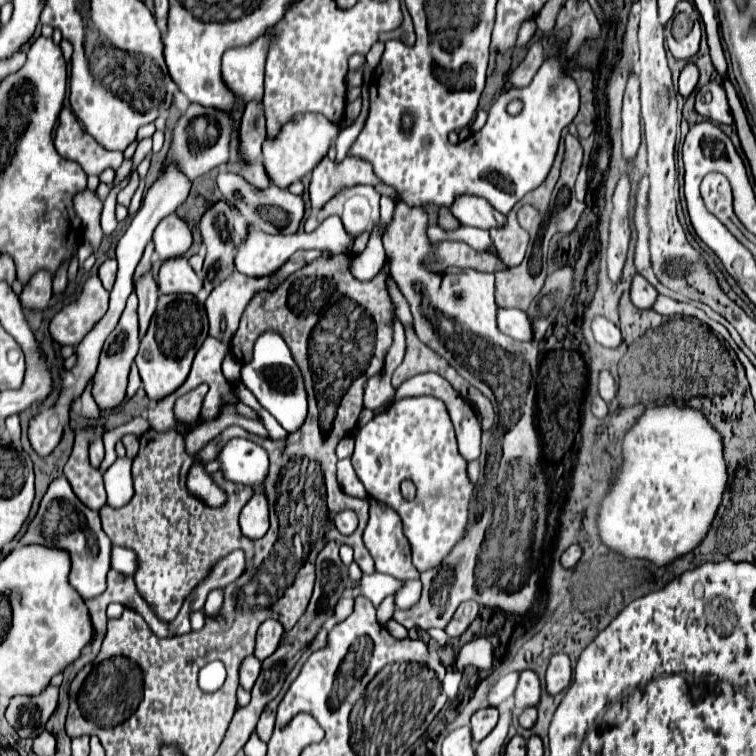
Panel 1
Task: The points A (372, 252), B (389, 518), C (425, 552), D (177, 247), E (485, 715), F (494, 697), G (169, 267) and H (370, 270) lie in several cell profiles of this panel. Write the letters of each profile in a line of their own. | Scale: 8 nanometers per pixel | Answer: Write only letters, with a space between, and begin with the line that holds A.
A H
B
C
D
E
F
G

